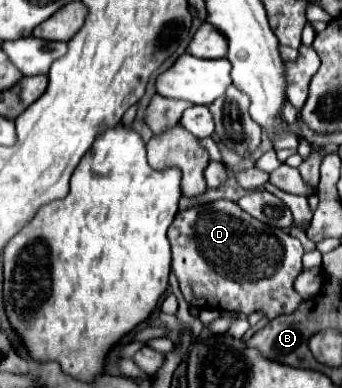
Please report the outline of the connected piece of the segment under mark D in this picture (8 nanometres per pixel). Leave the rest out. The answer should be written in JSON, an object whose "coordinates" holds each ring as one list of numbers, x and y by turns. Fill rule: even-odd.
{"coordinates":[[216,200,212,204,194,206,184,212,178,212,170,230,168,230,170,246,172,246,172,270,180,282,180,290,190,306,198,308,220,308,238,314,254,314,260,312,268,320,294,312,302,304,302,296,294,290,294,278,302,272,302,244,298,238,262,224,248,216,238,204,230,200]]}

